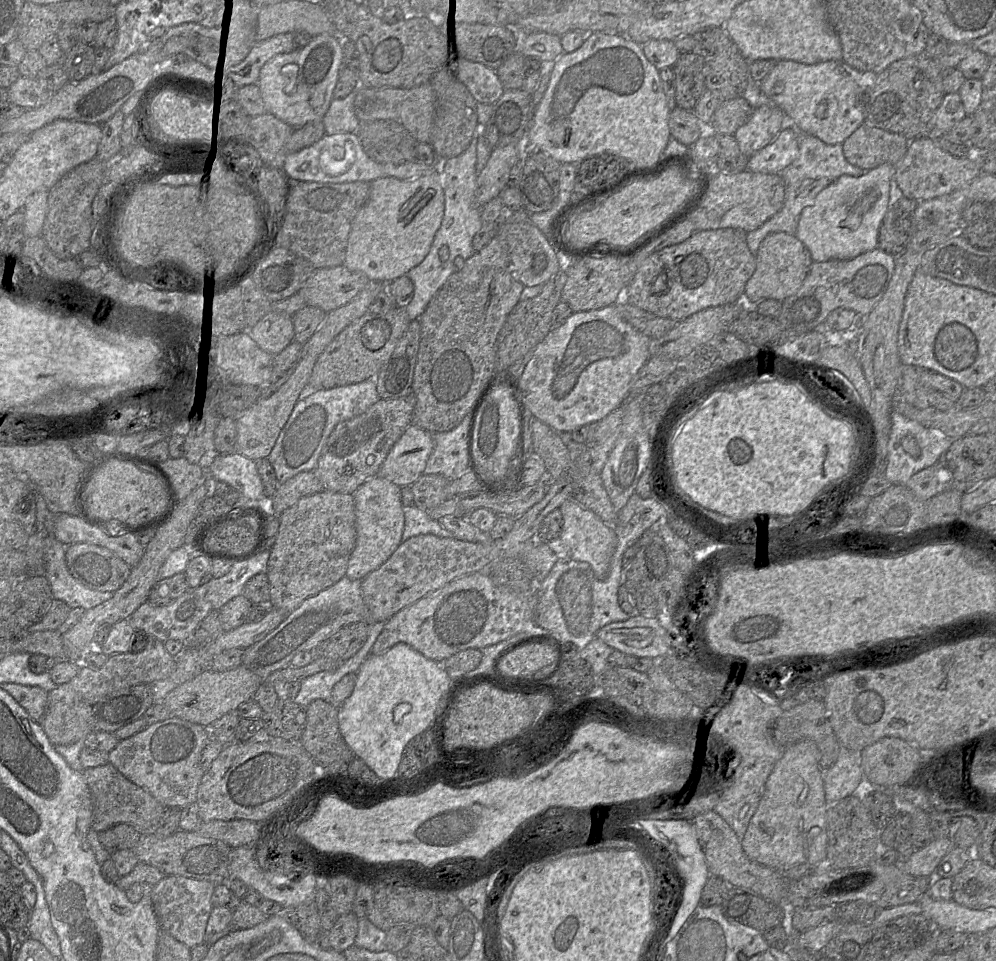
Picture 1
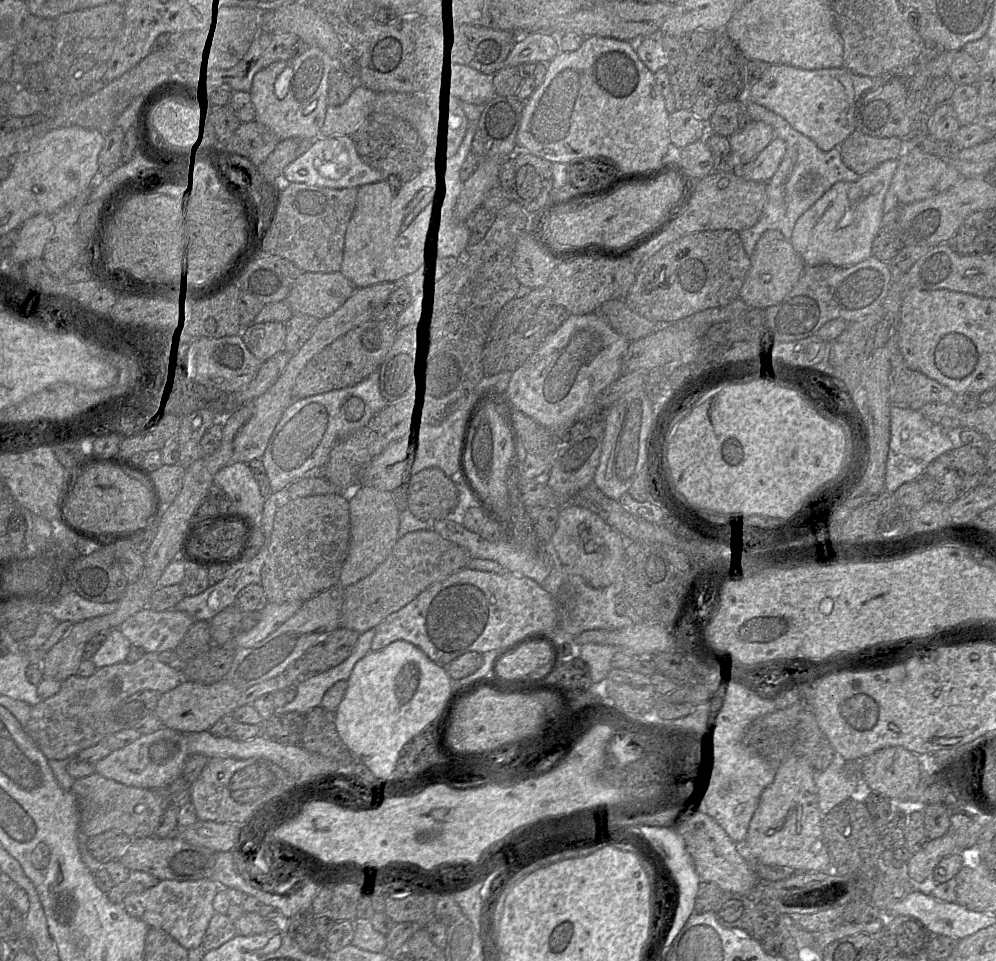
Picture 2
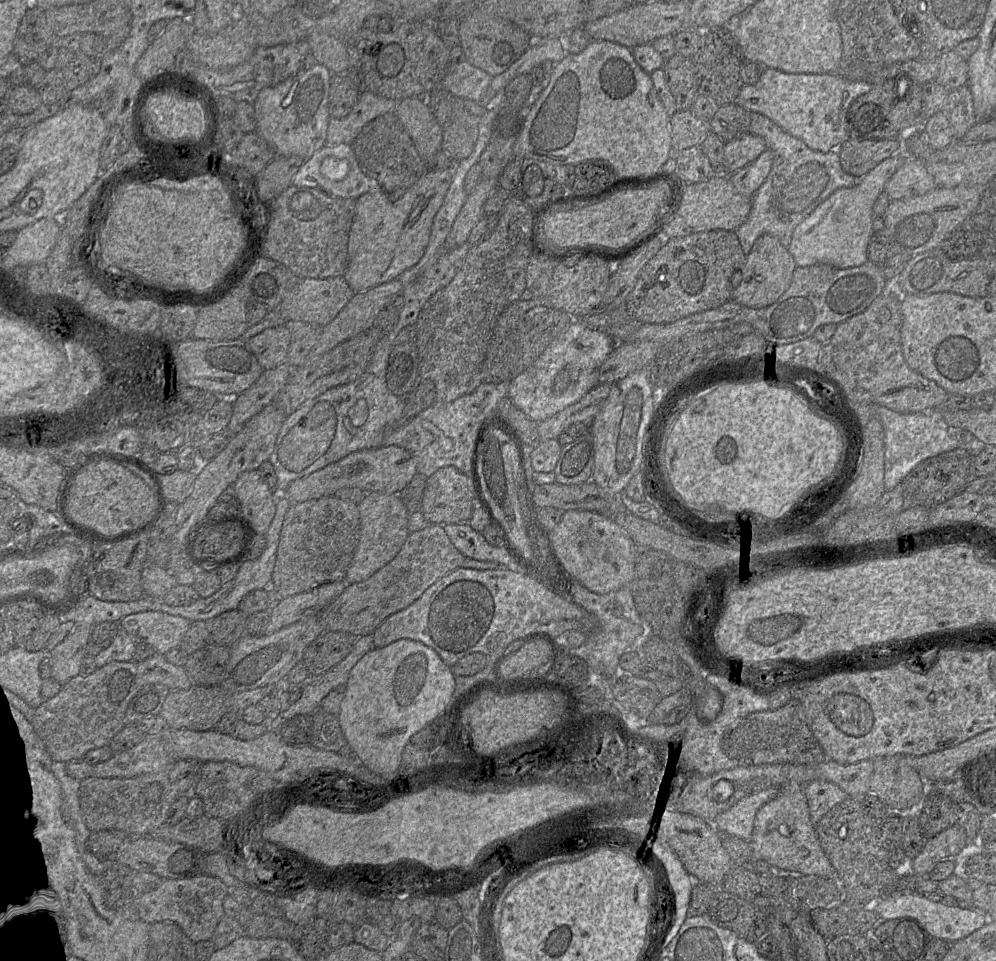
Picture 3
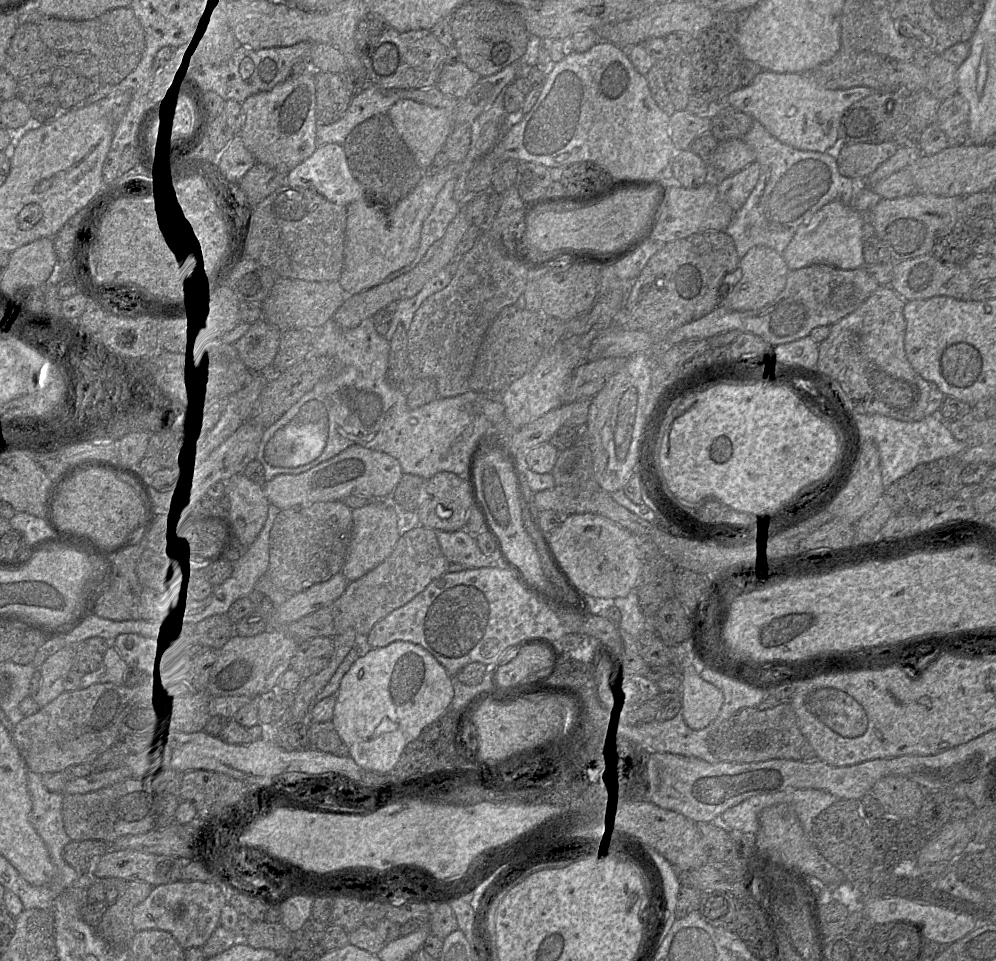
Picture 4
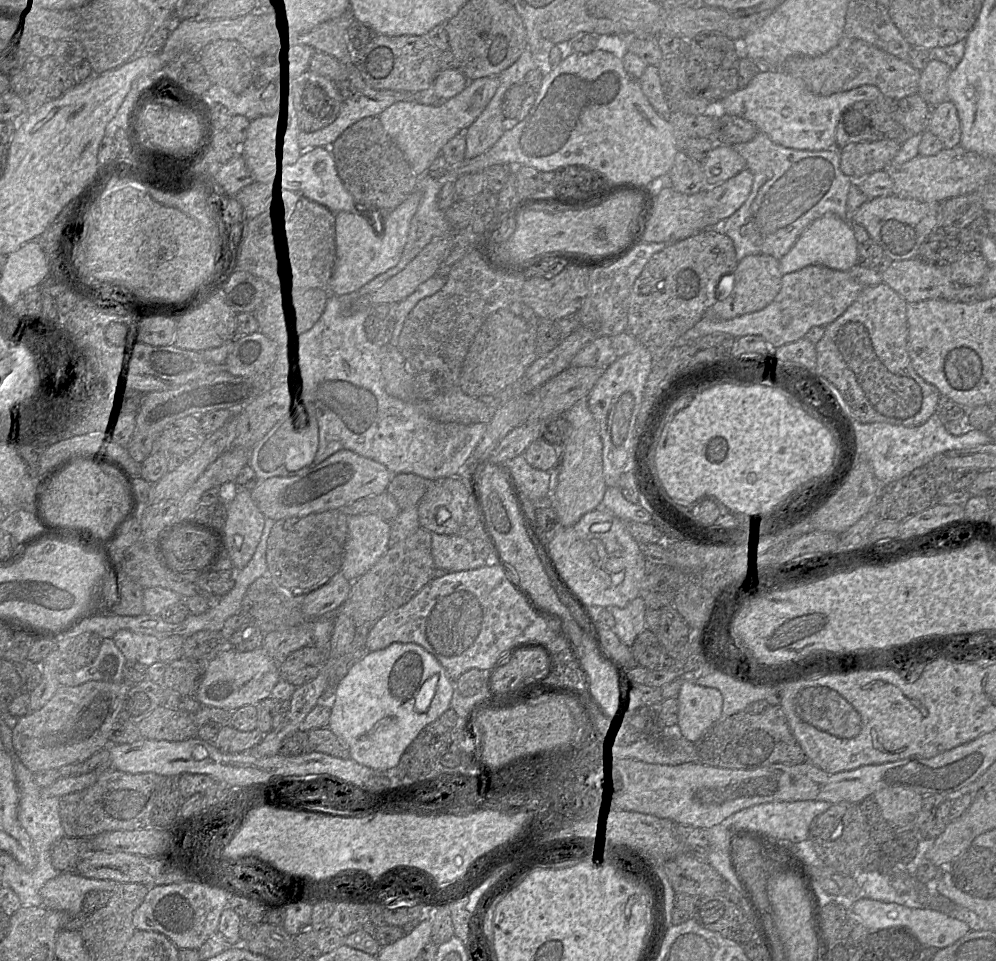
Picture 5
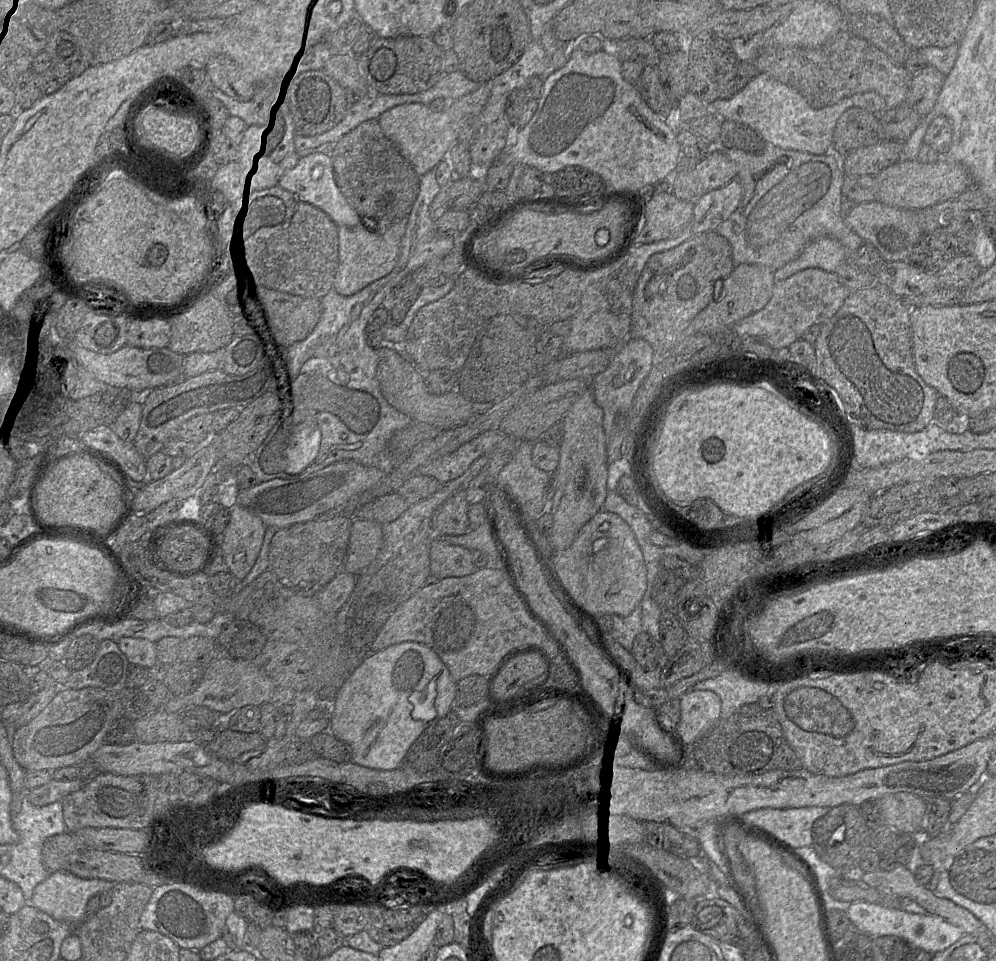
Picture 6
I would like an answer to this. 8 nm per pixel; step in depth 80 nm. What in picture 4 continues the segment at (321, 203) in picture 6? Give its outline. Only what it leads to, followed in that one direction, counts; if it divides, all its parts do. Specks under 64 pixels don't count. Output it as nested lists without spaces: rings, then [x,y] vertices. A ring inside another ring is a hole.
[[[318,145],[314,153],[305,161],[287,173],[285,185],[305,189],[313,189],[328,201],[340,206],[347,206],[367,195],[363,187],[351,174],[342,145]]]

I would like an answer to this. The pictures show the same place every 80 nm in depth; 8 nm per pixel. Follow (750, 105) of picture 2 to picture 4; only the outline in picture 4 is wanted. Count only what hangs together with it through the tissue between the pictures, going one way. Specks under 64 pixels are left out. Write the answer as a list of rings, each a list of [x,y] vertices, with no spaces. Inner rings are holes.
[[[757,120],[742,138],[749,145],[760,166],[756,186],[737,211],[725,232],[734,240],[739,258],[755,246],[766,246],[783,253],[798,227],[808,222],[824,205],[840,201],[850,205],[857,181],[843,176],[832,153],[803,151],[782,143]]]

